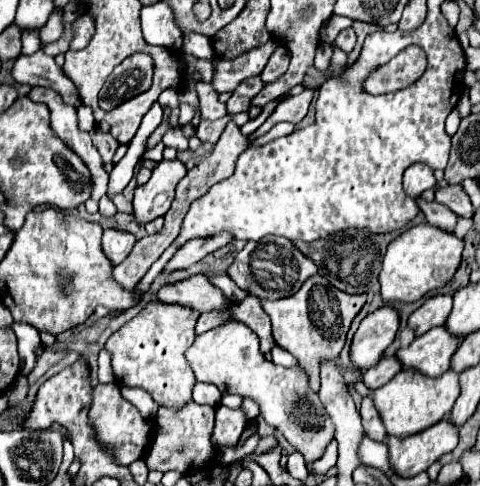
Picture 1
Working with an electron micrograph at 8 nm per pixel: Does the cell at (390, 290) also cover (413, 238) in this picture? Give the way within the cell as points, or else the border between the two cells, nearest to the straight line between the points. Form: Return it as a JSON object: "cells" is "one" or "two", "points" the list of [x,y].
{"cells":"one","points":[[405,263]]}

